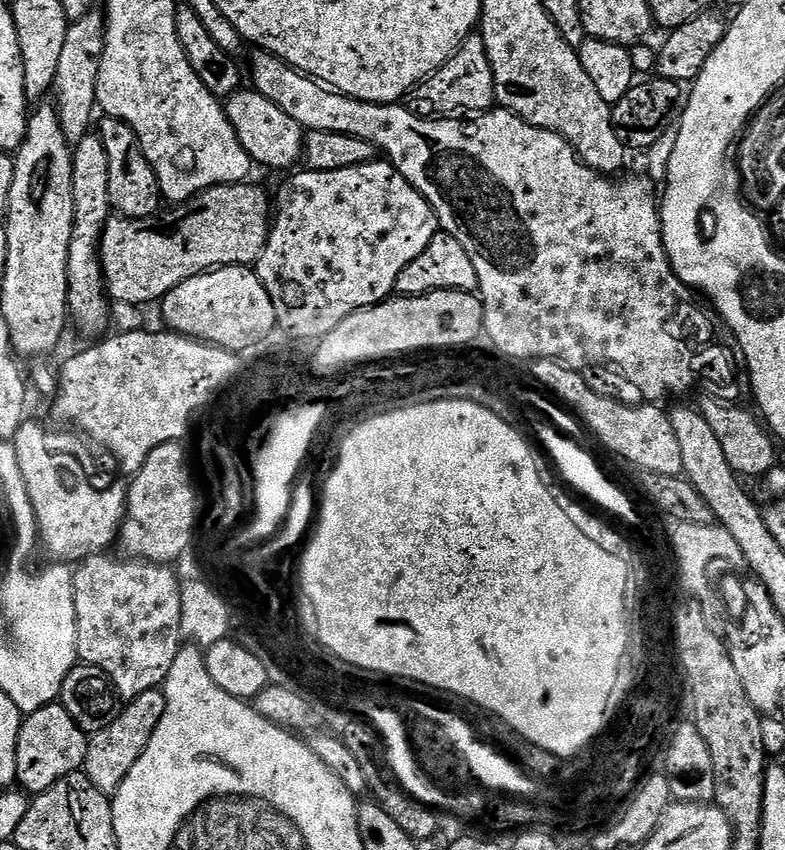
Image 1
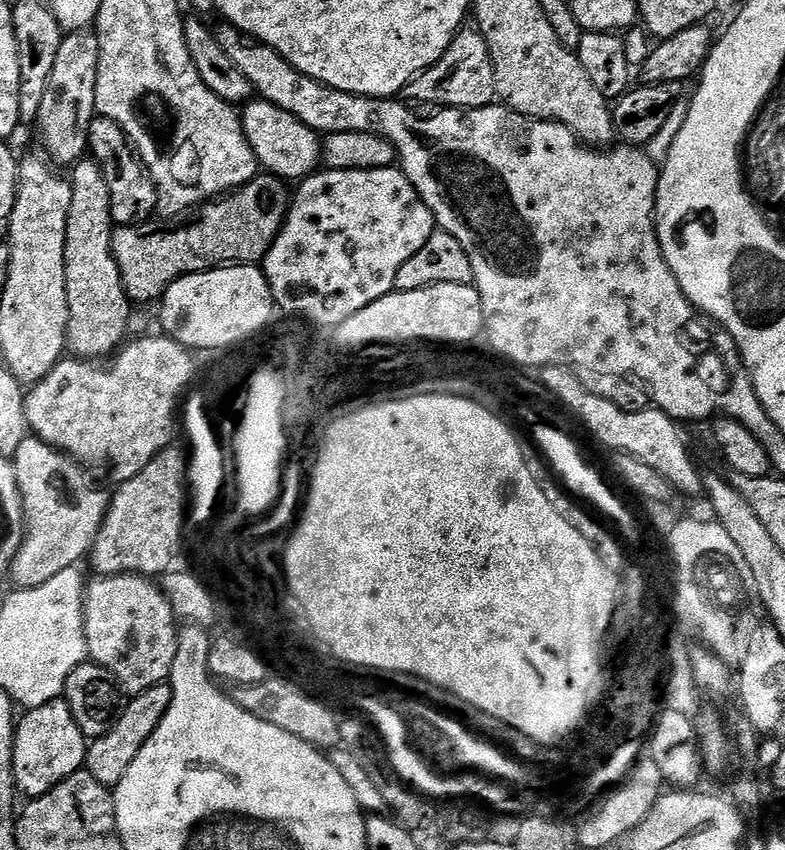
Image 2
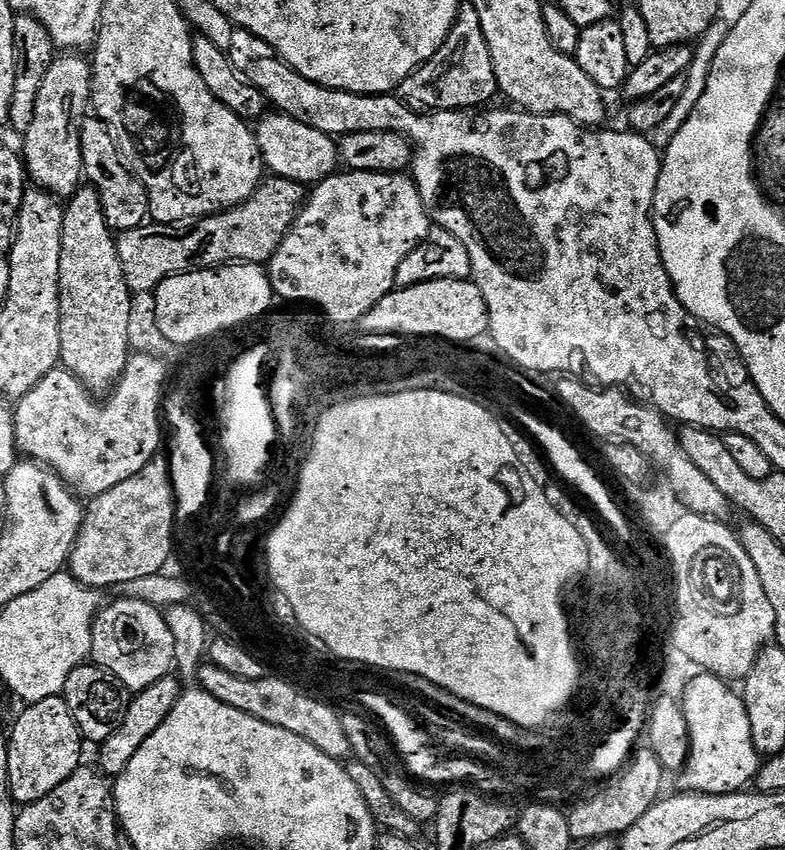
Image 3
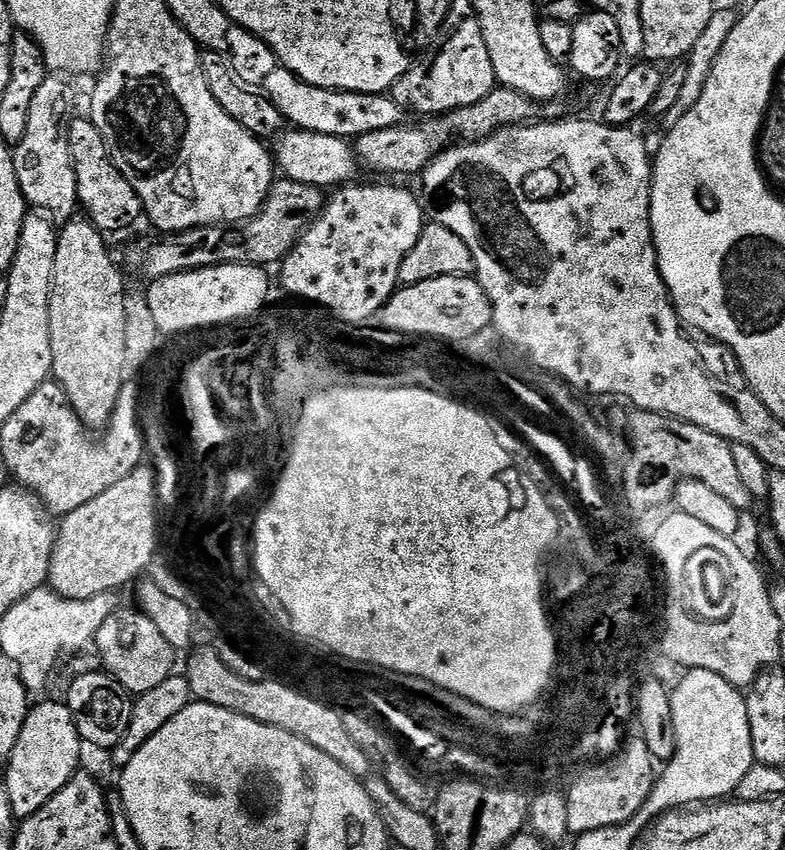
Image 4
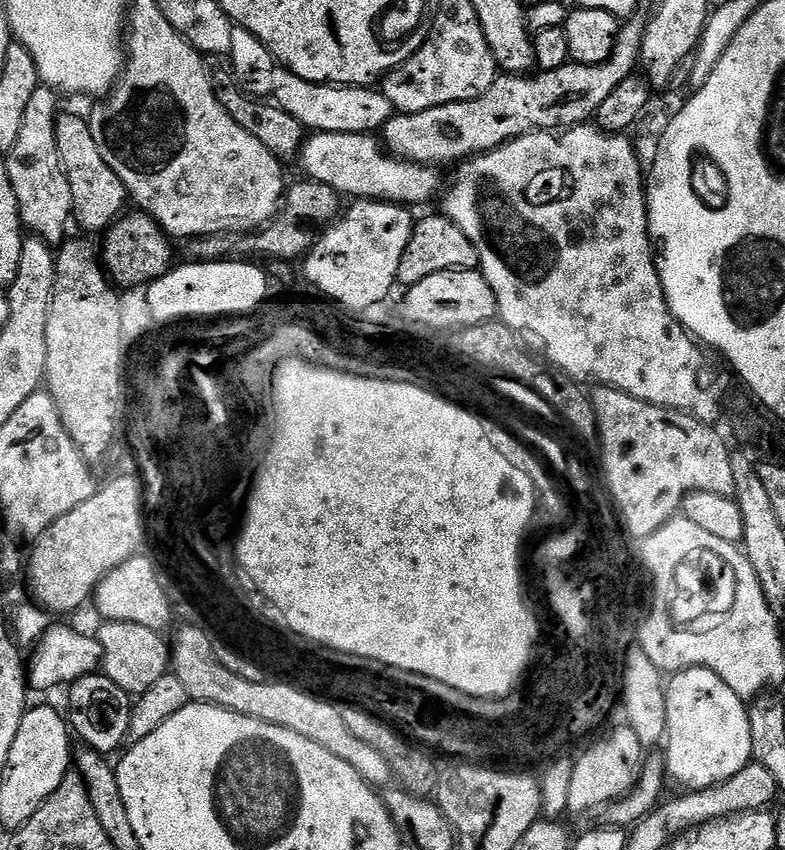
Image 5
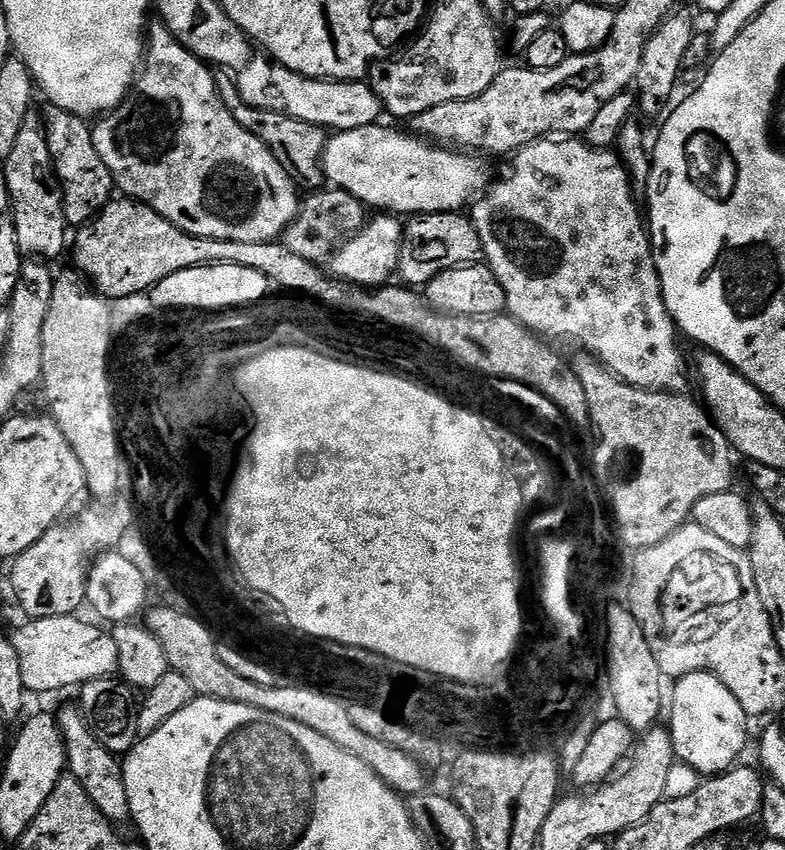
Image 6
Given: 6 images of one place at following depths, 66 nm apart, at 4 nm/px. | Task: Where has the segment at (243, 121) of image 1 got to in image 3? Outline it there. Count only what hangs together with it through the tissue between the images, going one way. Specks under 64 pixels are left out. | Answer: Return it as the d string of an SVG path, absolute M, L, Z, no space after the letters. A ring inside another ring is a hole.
M265 114L255 121L254 131L265 169L273 176L315 186L337 171L340 164L337 141L322 130L314 130L314 126L306 126L306 122L298 122L283 114Z

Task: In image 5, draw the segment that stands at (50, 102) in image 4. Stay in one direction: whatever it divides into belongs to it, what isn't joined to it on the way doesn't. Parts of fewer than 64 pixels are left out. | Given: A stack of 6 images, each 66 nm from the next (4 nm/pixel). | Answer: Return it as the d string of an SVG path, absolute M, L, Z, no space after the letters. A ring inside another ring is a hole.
M41 86L40 89L34 94L34 98L30 98L29 104L26 106L26 114L22 117L22 130L18 133L18 142L14 142L12 149L7 152L6 159L8 161L8 173L10 174L10 186L14 186L14 198L18 198L18 206L20 207L20 223L31 235L38 236L40 239L45 240L46 243L53 246L59 246L64 243L68 224L70 228L70 221L73 219L72 214L72 195L70 194L70 182L68 175L64 169L64 165L60 163L60 155L58 154L58 138L56 137L56 117L58 109L56 109L57 93L47 86Z

